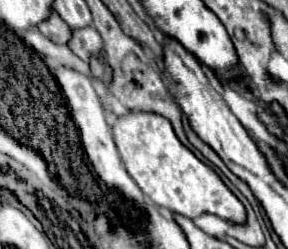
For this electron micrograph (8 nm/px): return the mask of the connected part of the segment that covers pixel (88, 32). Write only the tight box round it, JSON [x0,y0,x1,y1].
[69,27,103,61]

